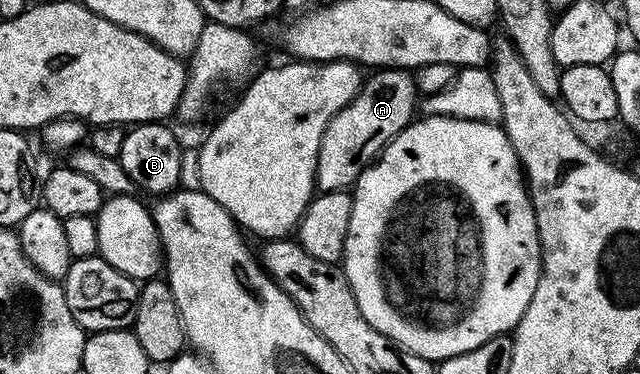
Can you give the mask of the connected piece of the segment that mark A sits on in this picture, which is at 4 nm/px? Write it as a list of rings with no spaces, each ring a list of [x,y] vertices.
[[[388,68],[378,69],[376,72],[364,79],[361,90],[349,103],[340,110],[335,117],[329,121],[323,132],[323,140],[319,144],[317,153],[317,184],[316,189],[324,192],[326,190],[343,190],[352,187],[357,177],[365,171],[384,150],[385,145],[393,137],[404,130],[410,122],[414,121],[413,109],[419,106],[419,91],[414,75],[407,70],[391,70]]]

